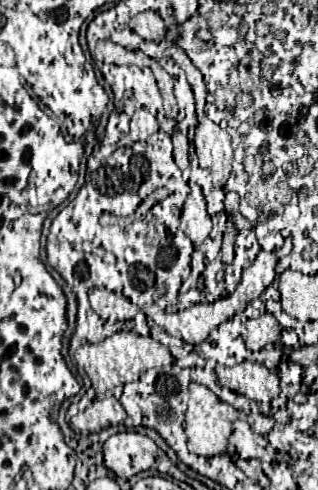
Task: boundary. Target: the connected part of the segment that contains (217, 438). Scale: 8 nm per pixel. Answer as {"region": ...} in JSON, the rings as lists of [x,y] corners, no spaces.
{"region":[[[205,385],[190,387],[185,412],[187,447],[193,454],[213,456],[219,453],[236,461],[238,456],[230,446],[230,427],[222,427],[223,401]]]}

